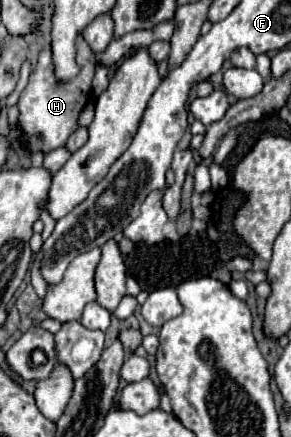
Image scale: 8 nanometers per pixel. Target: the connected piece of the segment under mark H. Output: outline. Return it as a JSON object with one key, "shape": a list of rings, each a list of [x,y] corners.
{"shape":[[[78,37],[76,49],[78,49],[76,61],[80,65],[80,73],[74,81],[70,81],[66,85],[56,85],[52,53],[50,53],[50,47],[44,47],[40,53],[40,59],[38,59],[38,67],[36,67],[36,71],[30,73],[28,87],[22,91],[22,95],[18,99],[20,127],[22,127],[24,135],[28,135],[30,153],[50,153],[50,151],[66,145],[68,137],[78,129],[78,117],[80,117],[82,109],[86,107],[86,103],[90,101],[90,93],[92,93],[90,83],[92,83],[94,69],[96,69],[96,55],[92,53],[92,49],[88,47],[88,43],[82,37]]]}

